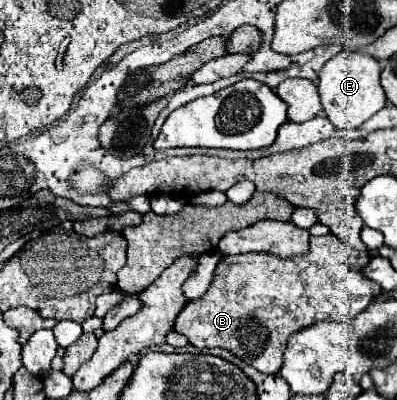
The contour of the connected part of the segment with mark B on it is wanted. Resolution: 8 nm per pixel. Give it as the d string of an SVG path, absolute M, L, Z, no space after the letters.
M335 234L311 236L309 252L299 258L275 258L275 254L239 254L225 256L217 268L209 290L199 298L191 300L175 320L175 330L183 334L197 348L221 346L237 354L241 360L265 374L275 374L281 368L283 352L289 334L303 330L321 320L345 322L363 312L371 298L381 292L381 286L367 280L361 268L369 262L369 254L351 248Z

